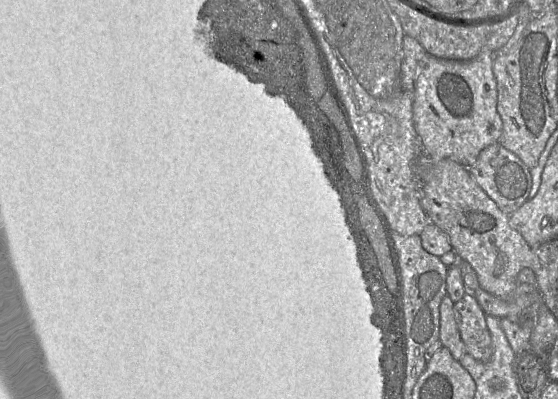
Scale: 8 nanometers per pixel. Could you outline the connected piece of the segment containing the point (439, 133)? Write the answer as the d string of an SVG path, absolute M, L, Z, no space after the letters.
M482 50L469 61L443 59L426 55L419 59L419 70L413 91L413 124L423 151L431 159L451 159L466 168L487 146L499 142L502 119L497 111L497 84L493 74L495 52Z

